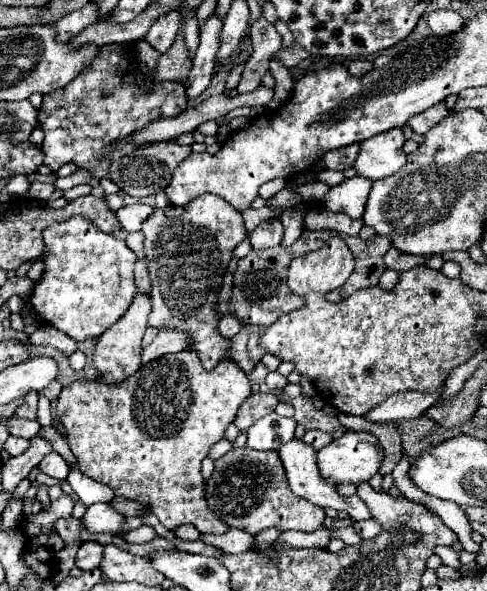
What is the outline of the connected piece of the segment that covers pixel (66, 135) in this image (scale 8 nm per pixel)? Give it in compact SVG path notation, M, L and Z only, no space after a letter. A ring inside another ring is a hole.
M111 43L111 45L99 47L95 61L87 69L83 69L69 85L43 95L43 105L39 109L39 123L41 123L41 129L45 131L45 141L43 141L45 161L43 163L53 173L59 167L63 167L65 163L75 163L77 167L85 167L87 171L91 171L95 179L109 177L111 161L119 161L119 157L125 157L127 153L133 153L135 149L141 147L141 145L129 143L127 137L131 137L135 131L147 127L151 121L177 117L187 107L187 97L185 97L183 85L163 85L161 81L154 79L147 89L141 89L141 83L135 79L137 65L130 63L134 62L133 59L123 57L125 49L131 45L133 43L123 43L123 45ZM113 143L121 143L121 145L117 149L113 149L113 153L103 157L103 149L111 147Z

